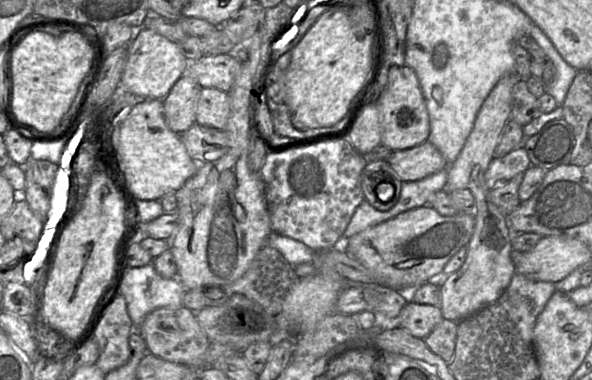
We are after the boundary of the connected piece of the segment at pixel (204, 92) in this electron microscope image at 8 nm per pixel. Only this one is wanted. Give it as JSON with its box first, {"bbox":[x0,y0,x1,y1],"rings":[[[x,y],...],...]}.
{"bbox":[196,88,230,129],"rings":[[[201,88],[196,108],[196,123],[223,129],[230,116],[228,92],[216,88]]]}

